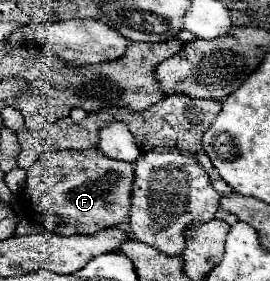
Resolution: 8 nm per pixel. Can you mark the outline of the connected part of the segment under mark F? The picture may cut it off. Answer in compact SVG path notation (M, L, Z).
M98 148L46 152L28 168L20 204L30 216L42 216L56 224L72 226L78 234L96 234L102 228L128 222L132 182L134 166L130 162L112 160Z

